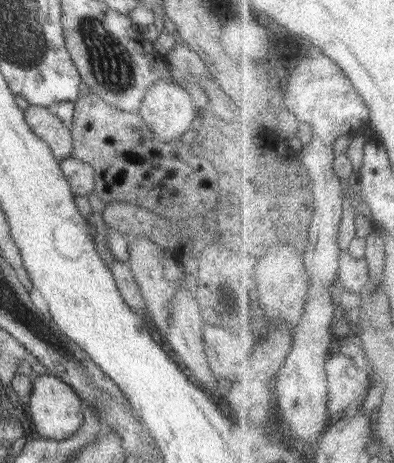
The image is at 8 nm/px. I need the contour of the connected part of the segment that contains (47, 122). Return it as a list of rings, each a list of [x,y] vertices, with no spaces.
[[[30,105],[25,112],[28,126],[44,142],[48,143],[56,157],[66,159],[73,154],[73,140],[70,127],[66,126],[46,107]]]

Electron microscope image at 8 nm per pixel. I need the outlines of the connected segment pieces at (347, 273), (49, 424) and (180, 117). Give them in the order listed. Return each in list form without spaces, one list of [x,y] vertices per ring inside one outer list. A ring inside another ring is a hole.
[[[343,251],[338,282],[352,292],[364,293],[370,287],[371,266],[364,257],[357,259],[348,251]]]
[[[48,372],[42,375],[33,374],[32,388],[29,392],[25,411],[28,412],[30,420],[33,420],[33,425],[40,437],[50,440],[70,438],[84,422],[83,411],[86,409],[85,406],[72,385],[66,384],[61,378]]]
[[[157,80],[148,88],[138,113],[162,142],[181,139],[196,118],[188,90],[168,80]]]

